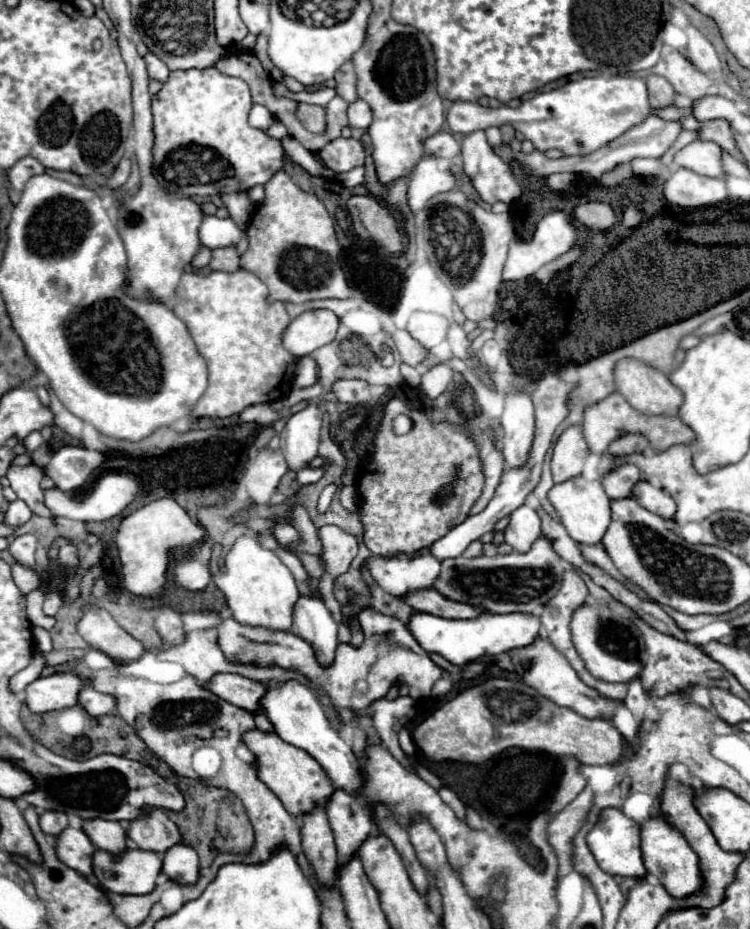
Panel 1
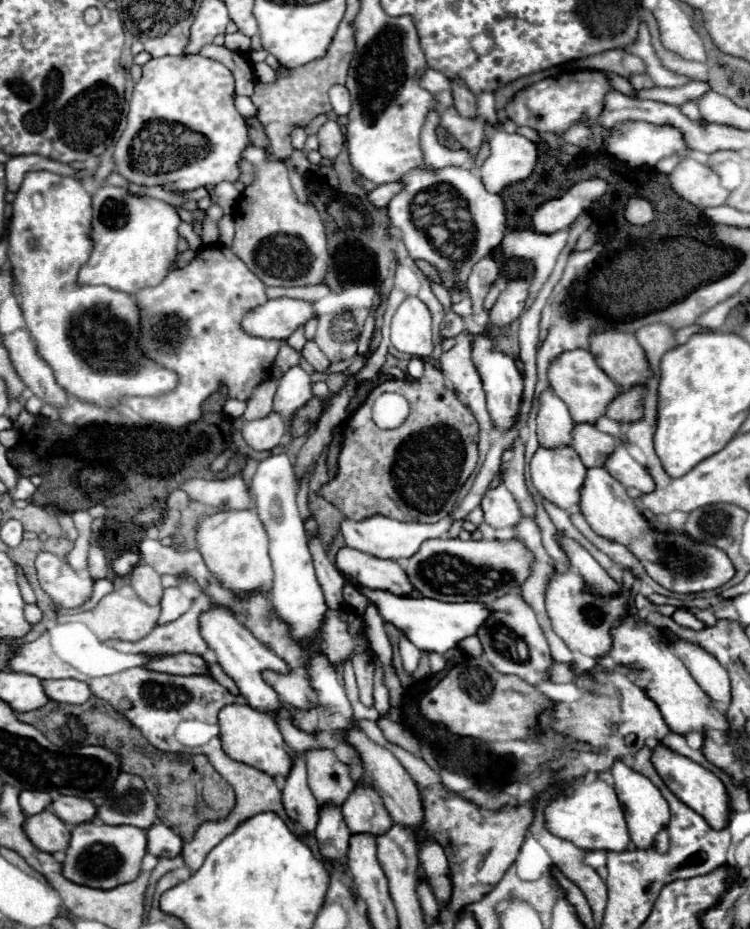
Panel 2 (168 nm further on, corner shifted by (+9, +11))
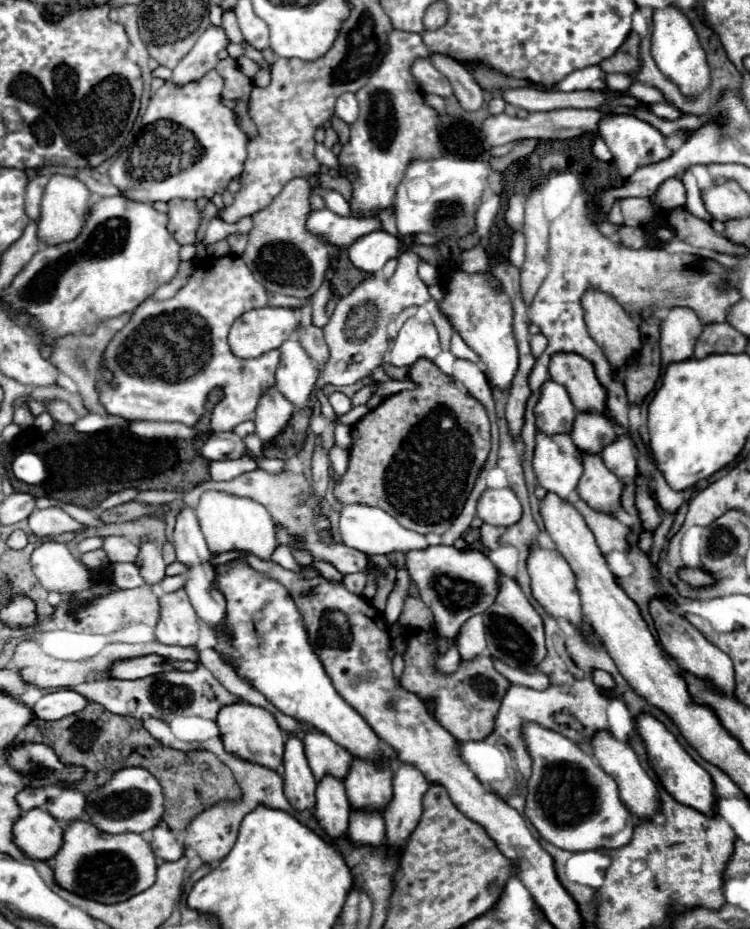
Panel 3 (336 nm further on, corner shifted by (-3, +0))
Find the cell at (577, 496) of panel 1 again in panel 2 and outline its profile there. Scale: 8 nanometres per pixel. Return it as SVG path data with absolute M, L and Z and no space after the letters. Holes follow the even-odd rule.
M538 447L530 463L530 475L532 475L534 487L546 501L554 503L560 509L566 509L568 513L572 513L574 507L580 507L580 495L582 495L582 487L586 481L586 467L572 447L554 449L554 451Z

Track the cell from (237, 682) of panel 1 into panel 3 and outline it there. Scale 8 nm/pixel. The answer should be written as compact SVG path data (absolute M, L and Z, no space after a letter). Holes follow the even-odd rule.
M148 654L140 658L128 658L128 660L118 660L110 666L108 674L110 678L124 678L124 680L136 680L144 676L152 676L156 672L164 670L164 660L158 654Z

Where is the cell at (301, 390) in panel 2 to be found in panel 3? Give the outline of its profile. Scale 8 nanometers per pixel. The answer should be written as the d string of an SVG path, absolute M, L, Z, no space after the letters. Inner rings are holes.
M296 338L286 340L278 350L282 356L276 370L276 388L280 388L280 392L284 392L292 404L306 406L318 378L314 360L306 354Z

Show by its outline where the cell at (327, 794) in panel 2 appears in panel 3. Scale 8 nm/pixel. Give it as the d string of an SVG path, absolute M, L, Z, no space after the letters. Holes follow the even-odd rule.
M316 728L306 730L302 742L304 742L308 764L316 776L316 780L320 780L320 776L324 776L328 772L332 772L332 776L340 776L340 780L344 780L344 772L348 772L348 760L352 760L352 754L346 748L342 748L330 736L326 736L324 732L320 732Z

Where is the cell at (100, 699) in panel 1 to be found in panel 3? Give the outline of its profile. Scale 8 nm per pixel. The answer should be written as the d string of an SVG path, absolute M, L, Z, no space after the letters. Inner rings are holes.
M58 690L58 692L44 694L32 706L32 712L40 720L60 720L64 716L80 712L84 708L84 704L88 704L88 700L84 696L80 696L78 692L74 692L74 690Z

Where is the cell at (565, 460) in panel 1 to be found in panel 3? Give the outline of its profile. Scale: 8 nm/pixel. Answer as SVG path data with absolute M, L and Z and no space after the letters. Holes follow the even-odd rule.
M546 380L540 388L540 400L534 406L534 416L536 416L536 426L552 436L552 432L572 430L576 408L562 384Z

